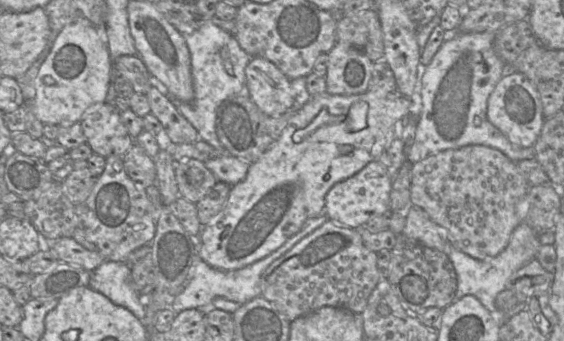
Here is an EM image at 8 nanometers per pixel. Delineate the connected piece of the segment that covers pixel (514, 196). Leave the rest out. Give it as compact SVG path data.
M467 145L458 149L441 151L412 164L410 199L412 206L422 209L434 223L441 227L441 229L445 232L448 241L455 248L474 259L485 260L500 254L507 247L515 228L524 222L530 207L528 197L530 186L531 185L527 179L518 169L516 162L509 159L501 151L484 145Z

